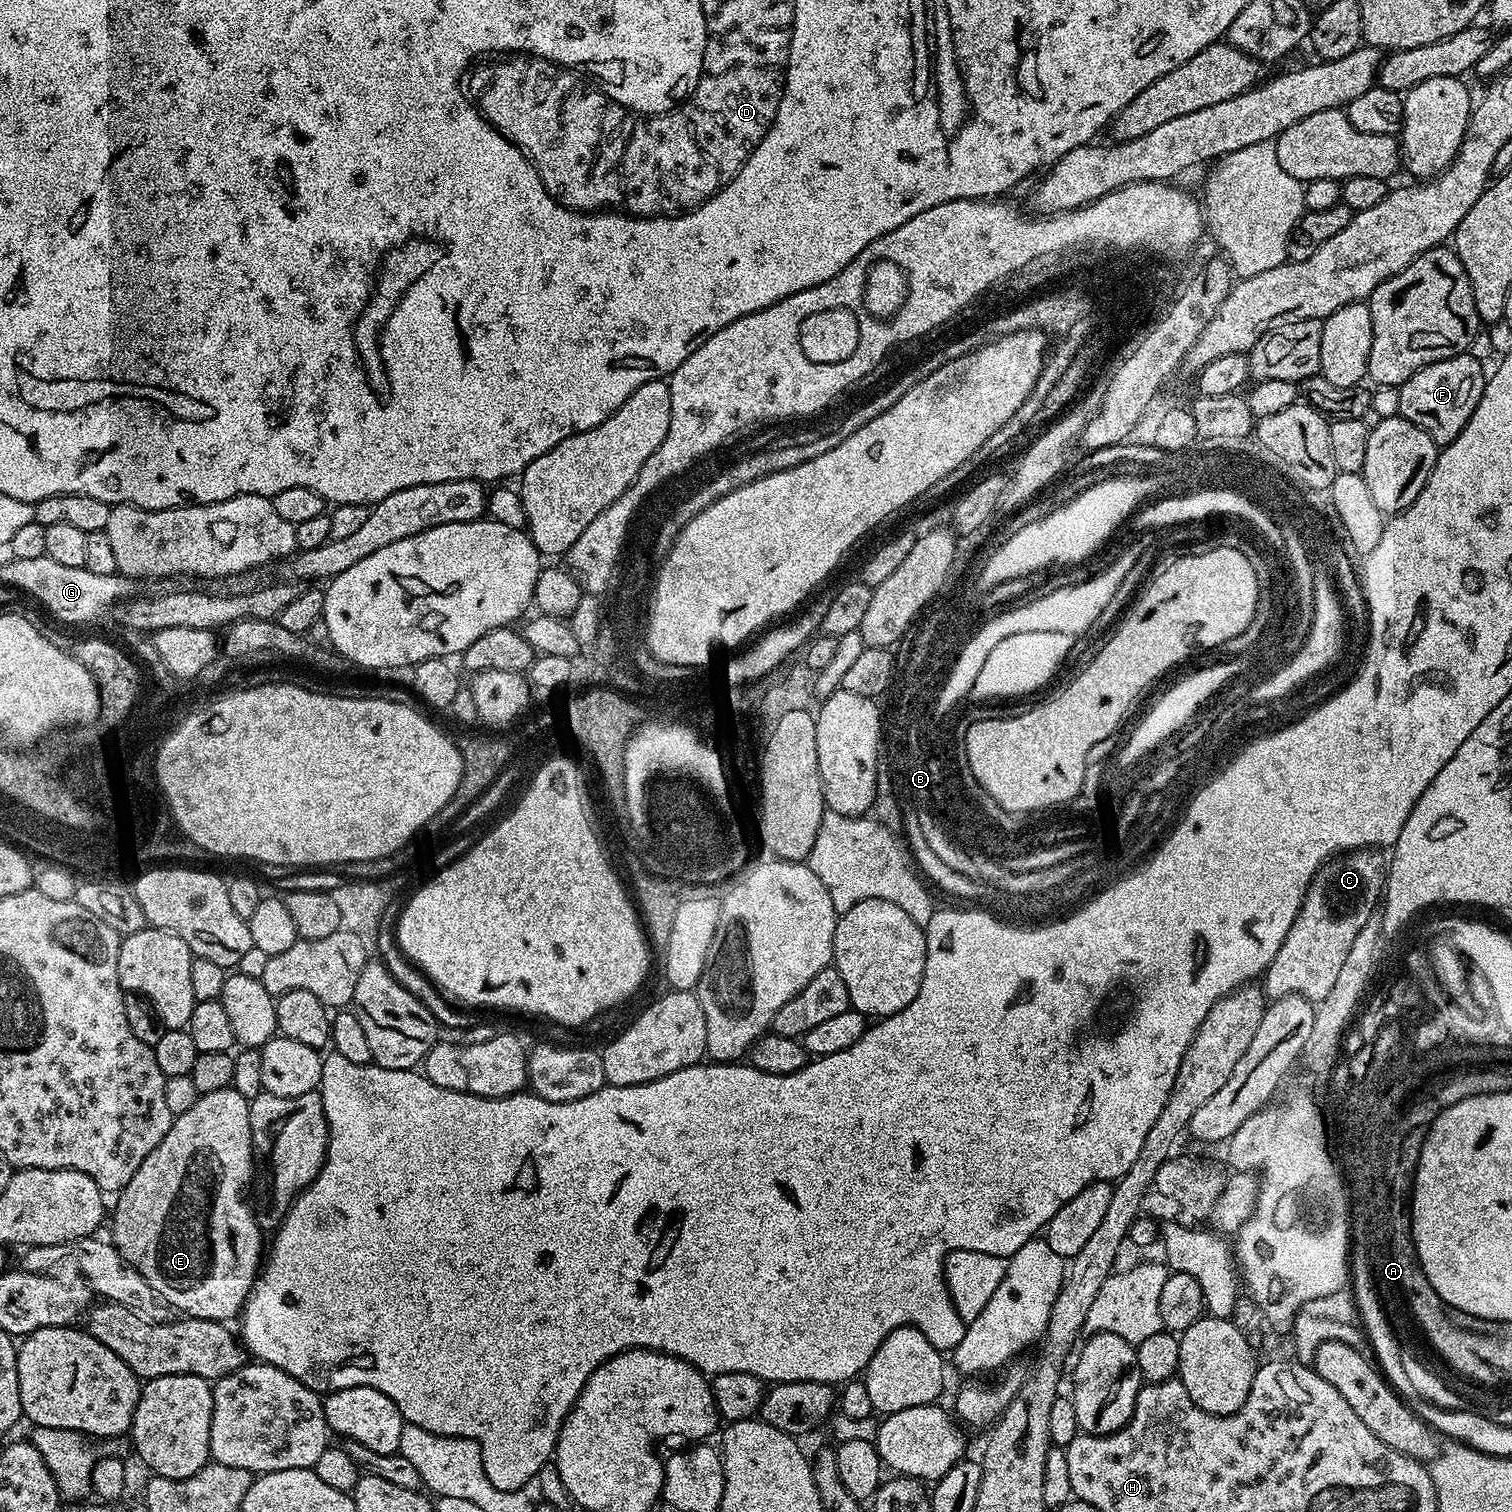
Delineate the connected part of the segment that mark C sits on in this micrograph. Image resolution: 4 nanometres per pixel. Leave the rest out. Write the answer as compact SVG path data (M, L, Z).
M1358 848L1355 852L1333 856L1332 859L1324 861L1322 867L1316 871L1295 924L1287 932L1278 954L1274 954L1274 962L1263 973L1262 987L1269 997L1304 996L1307 1000L1321 1002L1330 994L1354 938L1374 916L1381 903L1386 883L1386 864L1383 859L1380 861L1380 856L1379 851Z

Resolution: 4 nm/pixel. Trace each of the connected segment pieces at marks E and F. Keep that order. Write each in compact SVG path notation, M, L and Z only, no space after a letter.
M232 1087L214 1090L214 1094L199 1096L186 1110L186 1114L175 1117L166 1130L166 1138L146 1154L146 1162L138 1166L134 1178L126 1182L126 1186L115 1197L116 1209L111 1209L110 1224L112 1220L112 1235L110 1235L111 1244L117 1248L122 1258L126 1260L150 1284L167 1302L172 1304L177 1313L193 1320L218 1320L221 1322L232 1322L243 1313L244 1304L252 1294L252 1288L256 1285L256 1278L260 1274L262 1267L262 1257L266 1252L266 1236L260 1233L260 1224L256 1221L256 1216L252 1213L252 1208L248 1205L248 1200L244 1197L244 1191L252 1184L252 1175L256 1172L256 1164L252 1161L254 1149L252 1146L252 1135L250 1134L250 1110L248 1109L249 1101L238 1094L238 1090Z
M1472 354L1451 356L1442 362L1434 362L1415 372L1405 384L1399 385L1400 415L1414 422L1418 430L1426 430L1437 446L1443 446L1458 438L1466 422L1470 422L1470 414L1474 414L1482 398L1485 383L1486 371Z

